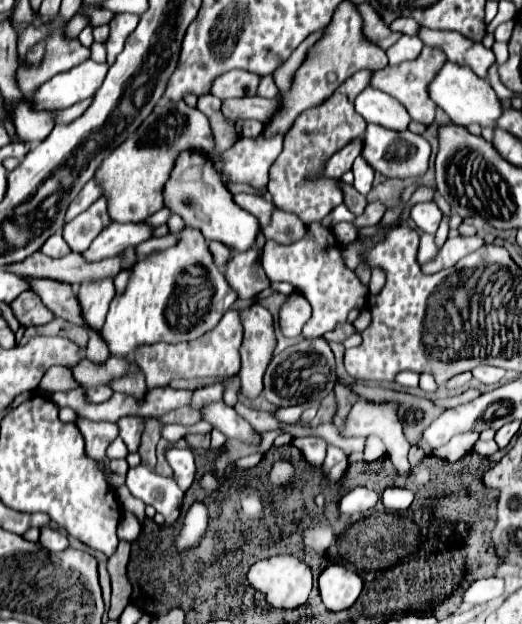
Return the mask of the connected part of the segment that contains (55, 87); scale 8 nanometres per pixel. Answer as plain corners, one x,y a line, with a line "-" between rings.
85,61
71,71
65,71
61,75
55,75
49,83
41,85
37,93
31,97
33,103
39,103
37,107
53,107
53,109
65,109
71,107
77,101
83,101
85,97
93,97
95,89
105,79
109,65
107,63
95,63

